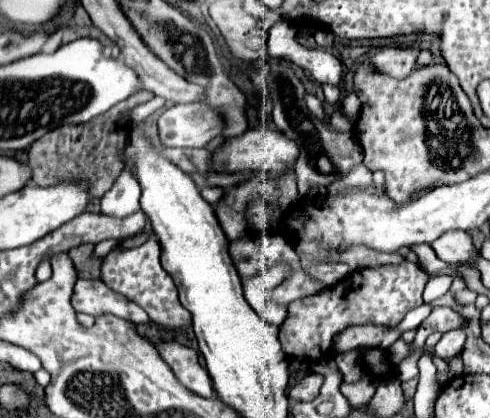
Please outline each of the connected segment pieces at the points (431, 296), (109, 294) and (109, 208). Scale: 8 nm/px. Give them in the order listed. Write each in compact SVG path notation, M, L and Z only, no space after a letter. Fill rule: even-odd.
M436 276L436 278L430 278L428 284L426 284L426 290L424 290L424 304L430 304L434 302L436 298L444 296L448 292L452 284L452 278L450 276Z
M78 280L74 284L72 308L76 312L92 314L94 318L112 314L122 320L130 320L138 324L150 320L148 314L138 304L124 298L122 294L116 294L102 280Z
M124 170L116 184L102 196L100 210L116 218L126 218L140 210L140 186L128 170Z

